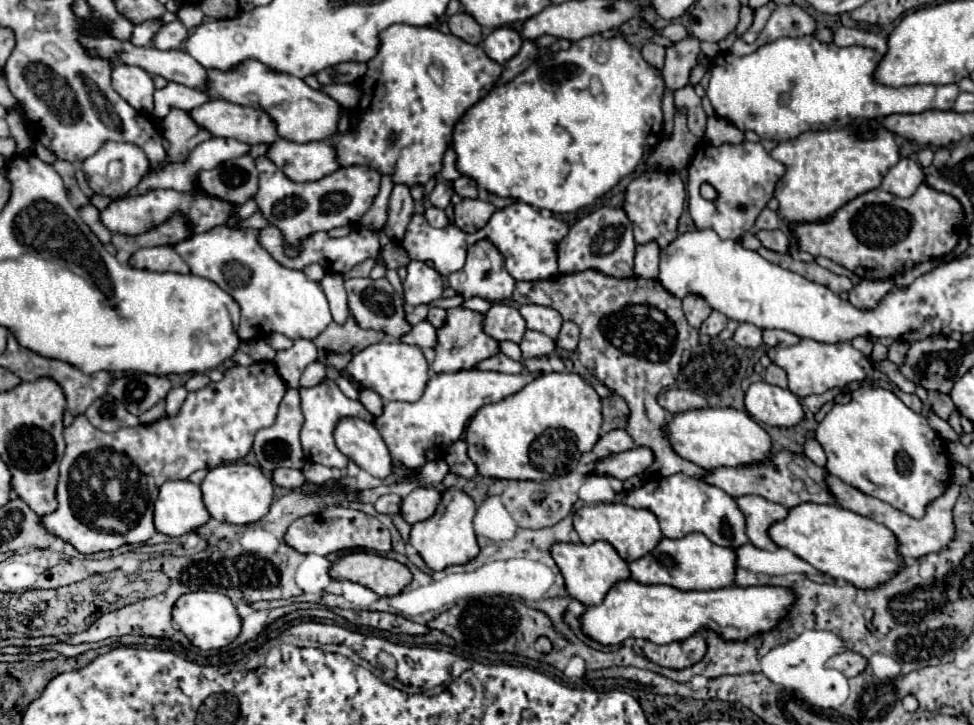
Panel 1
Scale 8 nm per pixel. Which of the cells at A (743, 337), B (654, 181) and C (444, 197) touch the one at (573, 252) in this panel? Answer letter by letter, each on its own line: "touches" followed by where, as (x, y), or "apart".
A: apart
B: touches (630, 223)
C: apart

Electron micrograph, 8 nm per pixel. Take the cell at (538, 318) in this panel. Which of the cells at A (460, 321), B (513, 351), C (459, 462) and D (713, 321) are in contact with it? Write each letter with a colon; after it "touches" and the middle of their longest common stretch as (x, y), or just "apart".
A: apart
B: apart
C: apart
D: apart

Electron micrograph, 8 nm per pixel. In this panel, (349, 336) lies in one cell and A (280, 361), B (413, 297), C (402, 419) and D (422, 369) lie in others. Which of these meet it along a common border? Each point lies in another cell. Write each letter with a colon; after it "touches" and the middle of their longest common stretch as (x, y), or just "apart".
A: touches (316, 349)
B: apart
C: apart
D: touches (363, 349)

